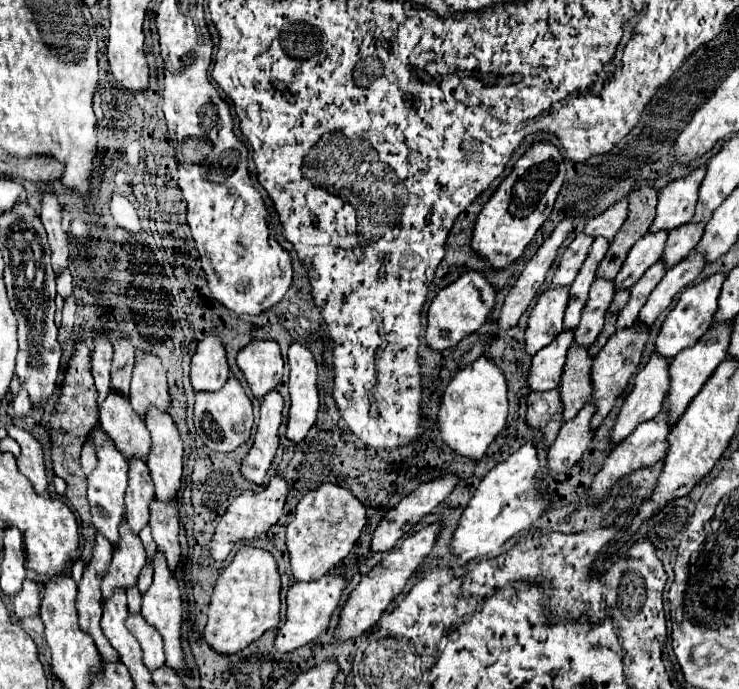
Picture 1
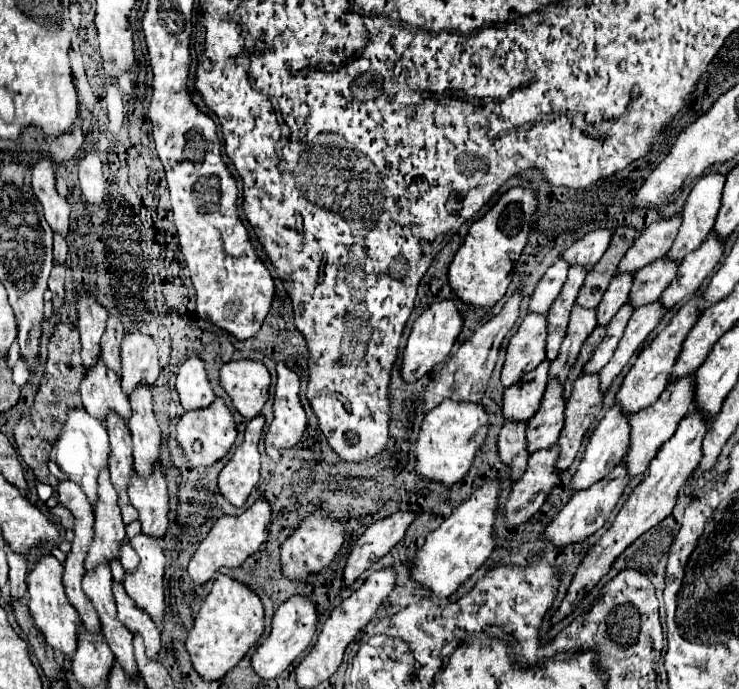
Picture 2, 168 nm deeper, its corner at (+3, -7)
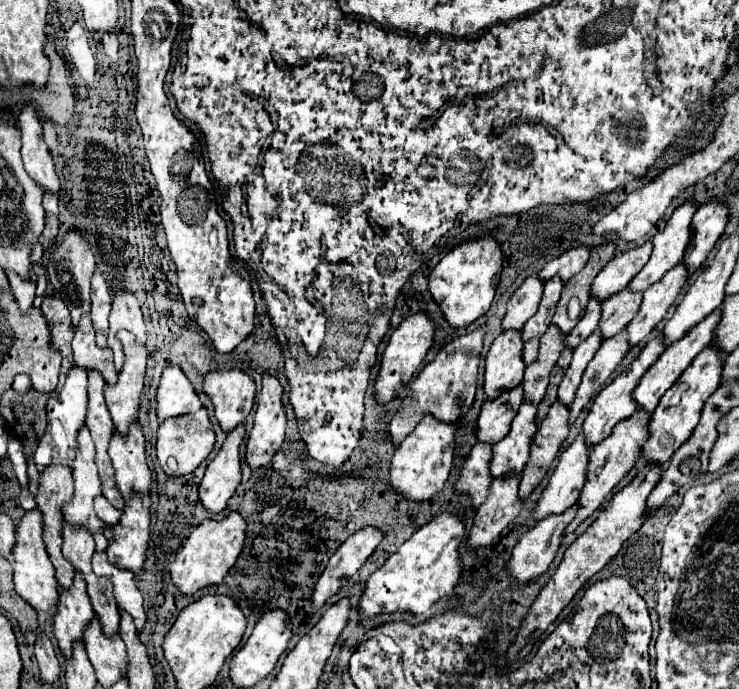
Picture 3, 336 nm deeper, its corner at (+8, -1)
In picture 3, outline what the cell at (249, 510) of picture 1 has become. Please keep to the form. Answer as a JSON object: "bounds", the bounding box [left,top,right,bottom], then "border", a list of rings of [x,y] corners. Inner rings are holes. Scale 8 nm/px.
{"bounds":[169,511,245,595],"border":[[[231,511],[221,521],[203,521],[191,531],[183,549],[171,563],[169,567],[171,581],[183,595],[193,595],[201,589],[217,587],[237,561],[237,555],[243,549],[243,539],[245,539],[245,519],[237,511]]]}

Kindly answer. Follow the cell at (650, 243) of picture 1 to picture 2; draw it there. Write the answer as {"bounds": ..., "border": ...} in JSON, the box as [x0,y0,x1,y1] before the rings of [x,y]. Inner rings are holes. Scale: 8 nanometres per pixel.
{"bounds":[598,275,634,325],"border":[[[616,275],[604,293],[600,305],[598,305],[598,325],[608,325],[610,319],[618,313],[618,309],[628,301],[630,283],[634,281],[634,275]]]}

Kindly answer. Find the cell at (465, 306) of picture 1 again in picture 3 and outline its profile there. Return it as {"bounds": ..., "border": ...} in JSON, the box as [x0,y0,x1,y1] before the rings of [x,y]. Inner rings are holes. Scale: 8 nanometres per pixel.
{"bounds":[375,313,433,405],"border":[[[417,313],[417,315],[411,315],[411,317],[401,321],[401,325],[389,337],[389,343],[387,343],[383,357],[381,357],[379,373],[375,377],[375,399],[377,399],[377,403],[385,405],[405,389],[405,385],[411,381],[413,373],[421,365],[421,361],[427,355],[431,345],[433,345],[433,321],[425,313]]]}

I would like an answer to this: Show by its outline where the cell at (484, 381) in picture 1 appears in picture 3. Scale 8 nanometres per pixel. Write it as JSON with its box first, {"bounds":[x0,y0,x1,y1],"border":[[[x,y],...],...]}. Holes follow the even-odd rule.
{"bounds":[389,417,455,501],"border":[[[423,417],[413,433],[397,447],[391,465],[389,465],[389,487],[403,495],[407,501],[429,501],[439,493],[449,477],[453,465],[453,441],[455,441],[455,423],[441,423],[433,417]]]}

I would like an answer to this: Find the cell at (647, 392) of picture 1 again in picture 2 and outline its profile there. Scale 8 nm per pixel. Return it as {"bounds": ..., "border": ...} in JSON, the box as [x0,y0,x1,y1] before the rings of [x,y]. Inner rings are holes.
{"bounds":[570,405,630,489],"border":[[[614,405],[604,419],[600,421],[600,425],[596,427],[596,431],[590,437],[590,443],[584,451],[584,457],[578,465],[578,471],[570,483],[572,489],[586,489],[590,485],[594,485],[596,481],[600,481],[602,477],[606,477],[626,455],[626,447],[628,447],[628,439],[630,439],[630,415],[626,415],[626,411],[622,411],[622,407]]]}

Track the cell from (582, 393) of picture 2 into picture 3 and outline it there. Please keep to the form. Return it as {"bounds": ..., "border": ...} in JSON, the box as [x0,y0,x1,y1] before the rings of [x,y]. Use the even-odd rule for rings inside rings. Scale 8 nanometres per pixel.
{"bounds":[519,403,569,499],"border":[[[553,403],[547,417],[541,421],[541,425],[533,437],[529,461],[521,473],[521,481],[519,481],[521,499],[527,499],[529,493],[539,485],[543,475],[549,471],[563,439],[569,435],[567,419],[569,419],[569,407]]]}

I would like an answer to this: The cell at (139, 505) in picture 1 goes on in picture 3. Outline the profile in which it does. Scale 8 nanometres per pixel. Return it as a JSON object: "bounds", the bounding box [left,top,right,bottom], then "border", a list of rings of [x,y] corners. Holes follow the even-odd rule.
{"bounds":[85,369,123,511],"border":[[[91,369],[89,383],[87,383],[89,405],[87,405],[87,421],[85,423],[87,423],[93,443],[95,443],[95,461],[97,461],[99,479],[103,485],[103,495],[117,511],[121,511],[123,497],[115,485],[115,473],[113,473],[113,465],[111,465],[111,459],[107,453],[107,445],[109,445],[115,425],[113,425],[113,419],[105,405],[105,399],[103,399],[103,387],[105,387],[105,379],[101,377],[101,373]]]}

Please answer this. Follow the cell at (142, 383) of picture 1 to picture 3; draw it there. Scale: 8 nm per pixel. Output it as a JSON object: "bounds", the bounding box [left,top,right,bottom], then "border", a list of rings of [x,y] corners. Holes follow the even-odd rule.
{"bounds":[107,293,145,371],"border":[[[121,293],[121,295],[113,297],[111,313],[109,313],[109,339],[107,339],[107,345],[115,353],[117,371],[123,367],[123,361],[125,361],[123,345],[117,339],[117,333],[121,329],[131,331],[141,343],[145,343],[145,321],[143,321],[139,303],[137,303],[137,299],[133,295],[127,295],[127,293]]]}

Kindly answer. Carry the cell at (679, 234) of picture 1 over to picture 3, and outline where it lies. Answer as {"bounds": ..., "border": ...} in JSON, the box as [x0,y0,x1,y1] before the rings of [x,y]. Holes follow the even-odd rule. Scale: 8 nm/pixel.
{"bounds":[599,289,641,339],"border":[[[623,289],[615,297],[609,297],[601,305],[601,321],[599,331],[601,339],[615,337],[619,331],[625,329],[625,325],[635,317],[639,305],[641,305],[641,293],[633,293],[631,289]]]}

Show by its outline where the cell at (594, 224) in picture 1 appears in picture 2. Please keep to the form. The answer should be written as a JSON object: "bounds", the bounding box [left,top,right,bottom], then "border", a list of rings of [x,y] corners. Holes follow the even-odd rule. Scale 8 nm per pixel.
{"bounds":[564,229,612,267],"border":[[[594,229],[590,233],[586,233],[582,239],[578,239],[570,249],[564,251],[564,259],[574,265],[586,265],[586,267],[594,267],[600,257],[604,255],[604,251],[608,249],[608,243],[612,239],[612,231],[610,229]]]}

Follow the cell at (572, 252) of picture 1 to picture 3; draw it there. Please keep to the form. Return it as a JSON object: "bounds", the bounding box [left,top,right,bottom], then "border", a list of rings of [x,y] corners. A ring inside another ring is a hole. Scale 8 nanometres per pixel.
{"bounds":[501,275,545,331],"border":[[[537,275],[527,277],[523,281],[523,285],[511,295],[511,299],[507,303],[507,313],[505,313],[503,321],[501,321],[503,331],[523,329],[525,321],[529,317],[533,317],[535,311],[537,311],[537,305],[539,305],[541,295],[543,295],[543,285],[545,283],[541,283]]]}

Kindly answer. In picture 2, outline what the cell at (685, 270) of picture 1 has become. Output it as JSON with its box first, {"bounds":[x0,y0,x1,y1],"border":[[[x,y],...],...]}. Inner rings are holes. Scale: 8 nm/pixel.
{"bounds":[600,301,668,391],"border":[[[660,301],[648,303],[646,307],[638,307],[634,315],[628,321],[628,327],[624,331],[624,337],[620,339],[614,357],[606,367],[600,369],[600,381],[602,391],[606,391],[612,383],[612,379],[622,371],[622,367],[628,363],[628,359],[636,353],[636,349],[644,343],[644,339],[650,335],[650,331],[660,323],[660,319],[668,313],[666,307],[662,307]]]}

